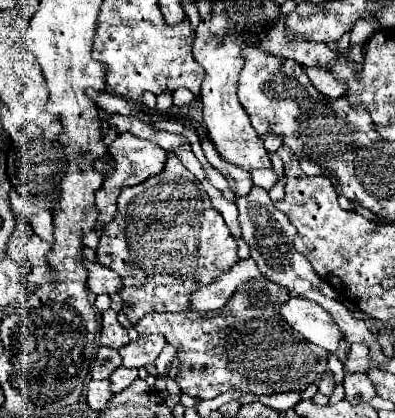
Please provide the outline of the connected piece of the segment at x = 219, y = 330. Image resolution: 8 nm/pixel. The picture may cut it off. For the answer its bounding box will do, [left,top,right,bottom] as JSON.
[135,278,327,400]

